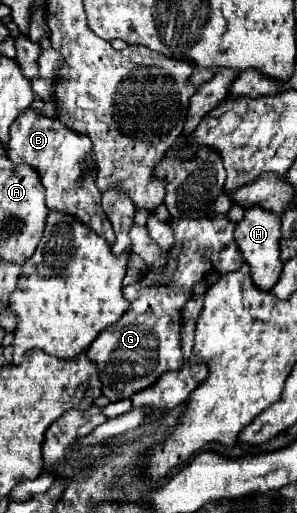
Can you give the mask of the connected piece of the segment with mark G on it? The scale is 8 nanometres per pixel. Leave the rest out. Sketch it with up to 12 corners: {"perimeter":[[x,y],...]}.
{"perimeter":[[227,214],[171,218],[163,268],[93,340],[111,402],[181,368],[181,308],[243,264]]}

